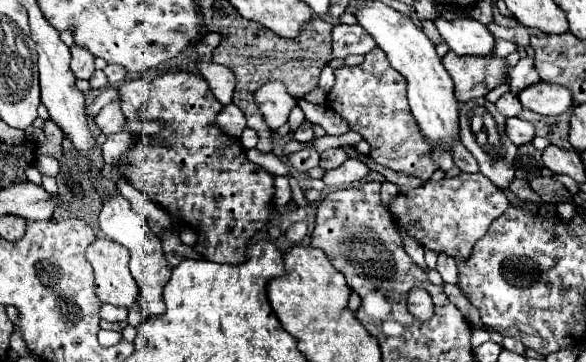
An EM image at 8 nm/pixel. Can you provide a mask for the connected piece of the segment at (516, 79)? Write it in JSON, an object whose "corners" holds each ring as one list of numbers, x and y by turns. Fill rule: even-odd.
{"corners":[[523,56,517,66,509,70,509,88,511,92,521,92,523,88,539,82,539,74,535,70,535,60,531,56]]}

